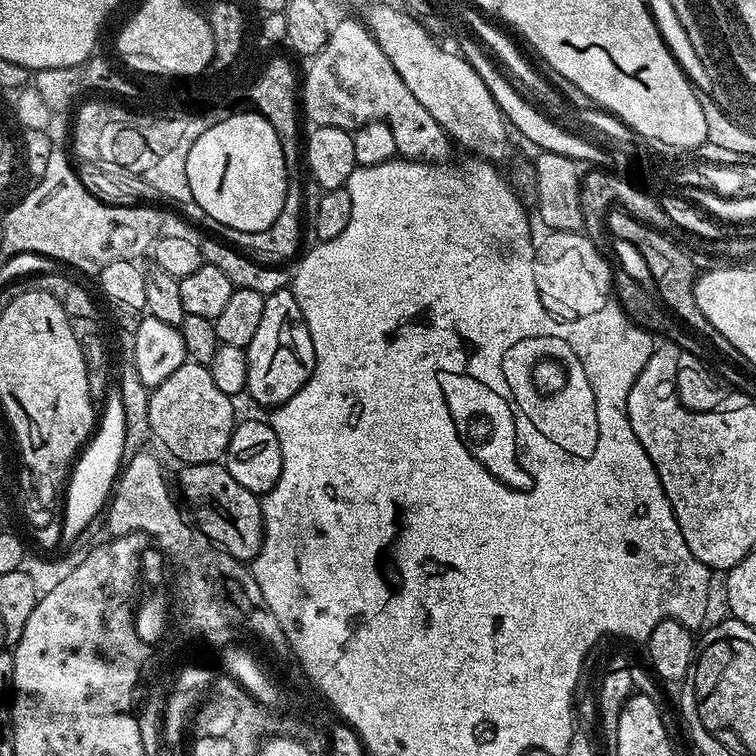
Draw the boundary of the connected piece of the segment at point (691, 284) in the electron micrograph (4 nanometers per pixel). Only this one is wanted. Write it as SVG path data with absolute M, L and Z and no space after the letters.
M616 206L607 213L606 228L613 232L620 240L625 240L628 244L636 247L638 255L644 259L644 264L648 267L648 276L656 283L654 292L662 301L663 307L669 313L672 312L676 316L681 316L690 327L696 332L701 332L718 351L724 356L737 355L736 348L730 346L730 342L726 342L726 338L722 338L722 334L718 334L718 330L714 330L714 326L710 326L710 322L702 314L702 310L698 310L698 302L696 301L696 277L698 268L692 265L692 260L668 237L663 231L651 228L650 225L642 220L625 212L623 208Z

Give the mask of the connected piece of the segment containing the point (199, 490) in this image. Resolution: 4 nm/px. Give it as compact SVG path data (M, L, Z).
M220 462L185 464L179 470L181 472L178 492L196 527L202 530L202 534L206 534L206 538L210 538L222 550L230 553L235 560L241 562L255 560L264 541L261 497L255 492L246 490L242 482L234 482L227 467Z

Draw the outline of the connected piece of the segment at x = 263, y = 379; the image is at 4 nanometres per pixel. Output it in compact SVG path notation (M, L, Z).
M282 288L276 293L264 297L262 319L254 338L250 338L248 347L248 387L247 395L252 395L260 404L265 404L268 410L278 404L284 404L312 376L316 368L314 342L310 338L310 330L304 321L302 310L288 288Z

